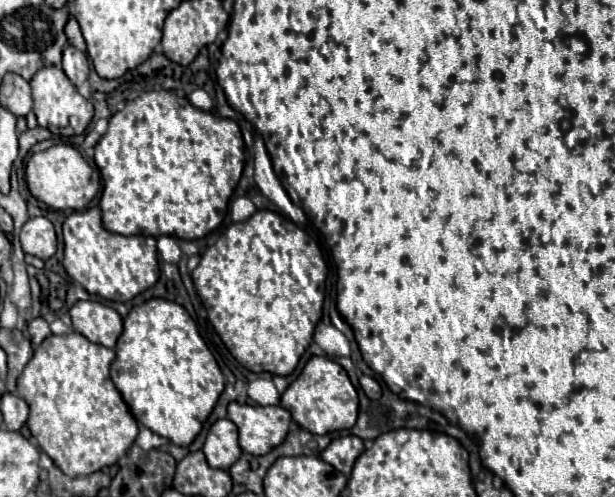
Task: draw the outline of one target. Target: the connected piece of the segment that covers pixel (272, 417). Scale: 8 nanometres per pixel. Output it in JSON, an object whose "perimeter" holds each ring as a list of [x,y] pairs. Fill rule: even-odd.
{"perimeter":[[[232,402],[228,420],[238,426],[240,446],[244,452],[262,456],[280,446],[290,428],[290,412],[280,406],[250,406]]]}

